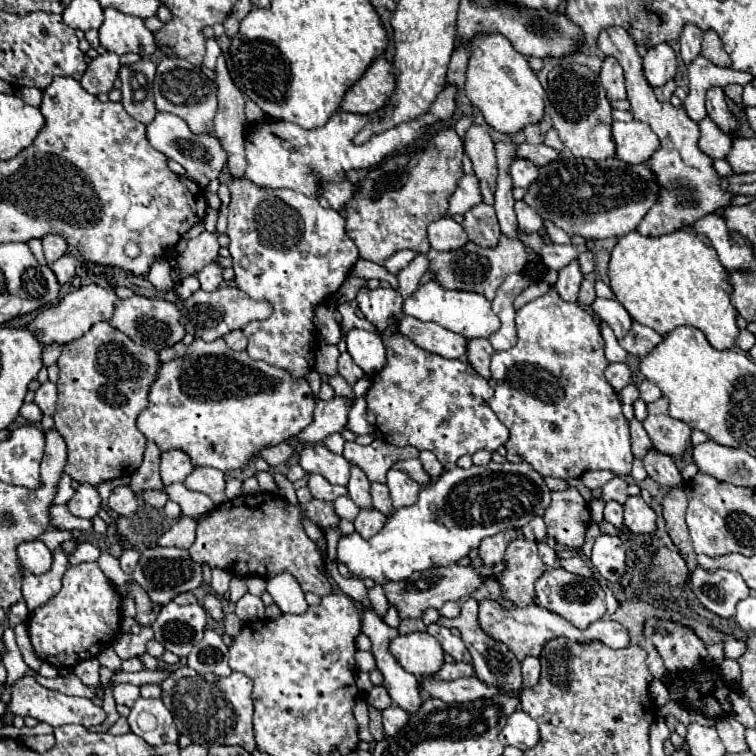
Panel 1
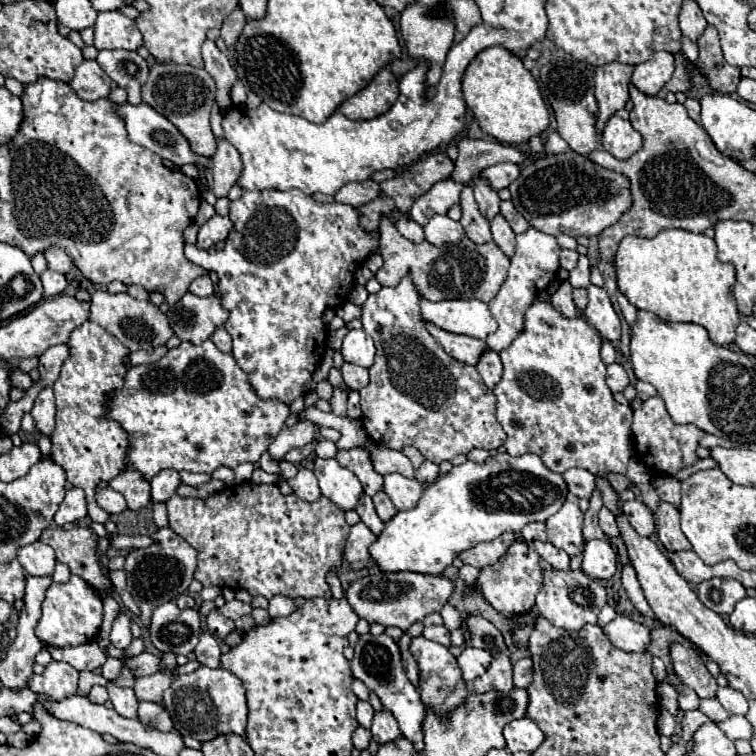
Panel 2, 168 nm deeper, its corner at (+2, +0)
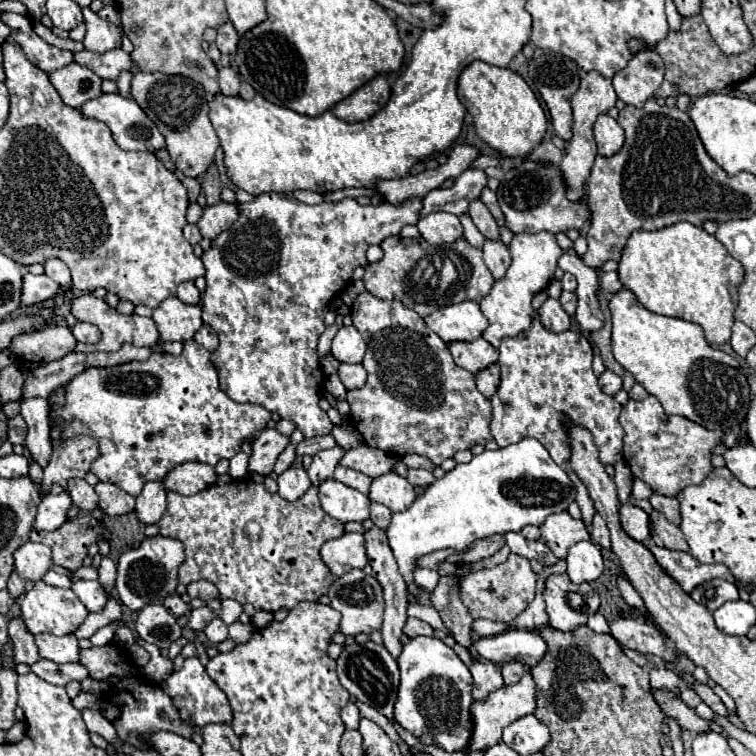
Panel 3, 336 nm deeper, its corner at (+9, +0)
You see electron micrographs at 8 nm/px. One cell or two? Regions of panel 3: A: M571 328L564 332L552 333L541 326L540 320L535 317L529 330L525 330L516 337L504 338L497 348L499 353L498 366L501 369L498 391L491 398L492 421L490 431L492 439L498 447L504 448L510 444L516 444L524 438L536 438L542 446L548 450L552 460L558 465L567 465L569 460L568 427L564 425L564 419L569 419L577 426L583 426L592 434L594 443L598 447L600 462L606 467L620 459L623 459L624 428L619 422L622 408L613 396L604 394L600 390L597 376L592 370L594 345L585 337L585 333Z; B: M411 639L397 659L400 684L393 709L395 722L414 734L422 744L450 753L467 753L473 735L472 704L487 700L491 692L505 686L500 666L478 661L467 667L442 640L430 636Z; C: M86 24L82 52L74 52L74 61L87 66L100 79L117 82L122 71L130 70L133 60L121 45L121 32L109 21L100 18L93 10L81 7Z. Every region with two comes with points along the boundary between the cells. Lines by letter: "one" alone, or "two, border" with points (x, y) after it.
A: one
B: two, border (469, 667), (472, 676), (471, 695), (475, 700)
C: two, border (119, 47), (102, 52), (85, 49)

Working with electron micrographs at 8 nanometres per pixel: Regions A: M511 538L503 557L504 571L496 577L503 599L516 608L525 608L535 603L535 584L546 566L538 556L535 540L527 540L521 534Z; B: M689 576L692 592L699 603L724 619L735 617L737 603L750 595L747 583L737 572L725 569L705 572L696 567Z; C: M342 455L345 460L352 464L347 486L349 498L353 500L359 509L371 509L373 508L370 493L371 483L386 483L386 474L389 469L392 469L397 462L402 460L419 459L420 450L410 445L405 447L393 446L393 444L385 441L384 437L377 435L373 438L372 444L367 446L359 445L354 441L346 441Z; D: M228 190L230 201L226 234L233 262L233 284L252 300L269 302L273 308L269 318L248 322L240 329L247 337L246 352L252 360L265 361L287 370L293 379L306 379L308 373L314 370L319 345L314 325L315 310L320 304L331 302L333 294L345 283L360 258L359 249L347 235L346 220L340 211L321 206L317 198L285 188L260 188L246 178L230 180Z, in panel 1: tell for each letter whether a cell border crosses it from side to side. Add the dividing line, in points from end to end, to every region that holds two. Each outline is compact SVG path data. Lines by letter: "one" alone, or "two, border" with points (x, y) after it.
A: one
B: one
C: two, border (352, 465), (356, 465), (371, 482)
D: one

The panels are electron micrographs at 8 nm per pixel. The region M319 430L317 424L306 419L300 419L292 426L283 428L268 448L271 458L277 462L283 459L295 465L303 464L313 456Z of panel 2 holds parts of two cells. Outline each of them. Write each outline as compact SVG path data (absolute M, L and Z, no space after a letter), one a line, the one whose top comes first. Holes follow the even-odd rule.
M300 419L292 426L283 428L268 448L271 458L280 462L284 454L292 448L301 448L310 445L310 442L317 441L319 430L320 427L317 424L306 419Z
M316 441L310 442L310 445L301 448L292 448L287 454L284 454L283 461L292 462L295 465L301 465L305 460L311 458L316 448Z

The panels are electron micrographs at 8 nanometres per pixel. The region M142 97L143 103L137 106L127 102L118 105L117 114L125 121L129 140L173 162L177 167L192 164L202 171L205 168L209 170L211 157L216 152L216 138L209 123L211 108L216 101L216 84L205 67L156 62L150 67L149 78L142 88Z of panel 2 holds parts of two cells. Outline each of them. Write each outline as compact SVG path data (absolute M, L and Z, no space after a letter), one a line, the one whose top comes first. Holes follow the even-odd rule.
M158 63L150 67L149 78L142 88L143 103L149 104L153 110L165 116L173 123L181 134L187 138L191 148L197 154L212 157L216 152L216 138L209 123L210 112L216 101L216 84L205 67L195 67L189 64Z
M125 102L125 104L118 105L117 114L125 121L128 138L131 142L139 144L139 146L143 146L151 150L151 152L155 152L155 154L159 155L162 159L169 160L173 162L173 164L176 164L177 167L192 164L202 171L205 171L205 168L207 168L207 170L211 168L211 157L202 156L194 152L187 138L181 134L181 131L179 131L173 123L169 122L165 116L153 110L149 104L142 103L137 106L132 106Z

